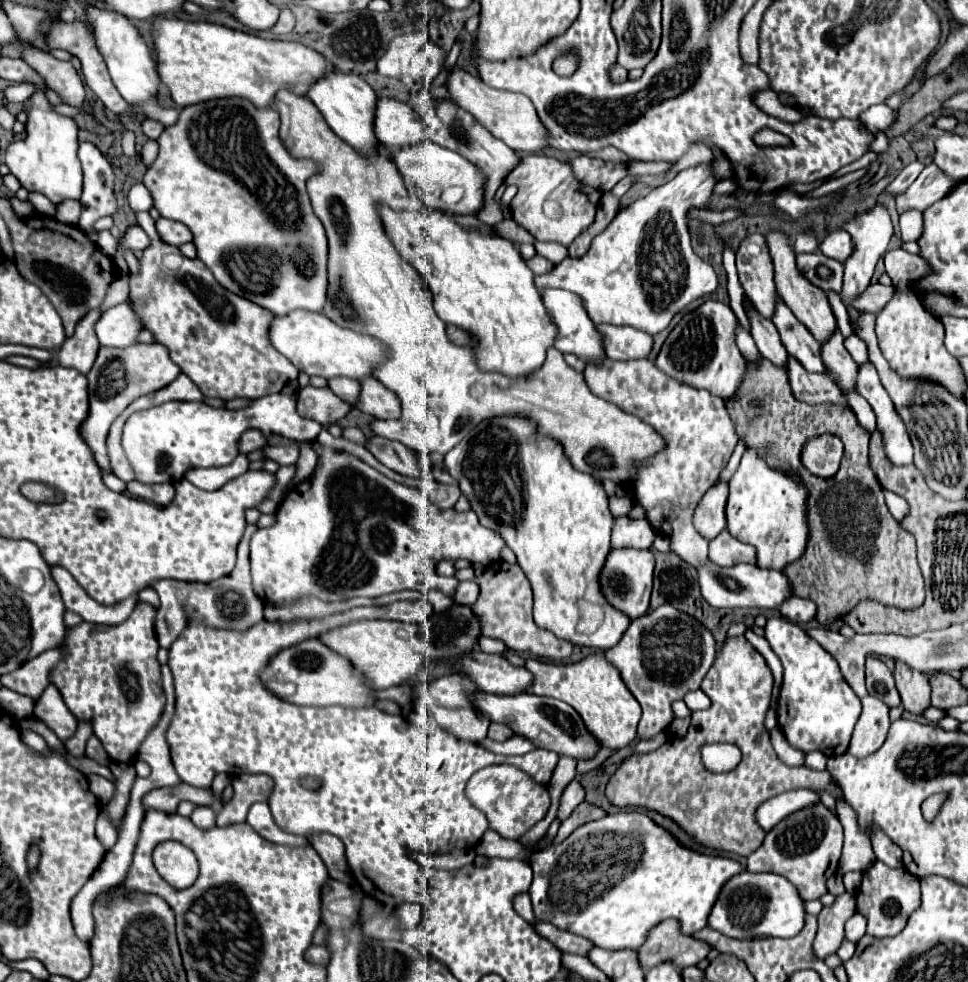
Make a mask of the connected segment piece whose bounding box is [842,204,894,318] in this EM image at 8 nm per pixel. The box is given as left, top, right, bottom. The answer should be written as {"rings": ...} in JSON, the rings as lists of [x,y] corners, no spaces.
{"rings":[[[874,204],[870,210],[866,210],[864,214],[860,216],[854,216],[850,220],[844,222],[842,230],[846,230],[850,236],[852,236],[852,244],[854,244],[854,252],[850,254],[850,258],[846,260],[846,272],[844,272],[844,286],[842,286],[842,300],[848,308],[848,314],[850,318],[858,318],[860,312],[856,312],[850,304],[854,302],[854,298],[858,294],[862,294],[862,290],[868,288],[870,284],[870,278],[874,274],[874,266],[880,258],[880,254],[886,252],[888,248],[888,242],[894,234],[894,228],[892,228],[892,220],[890,220],[890,214],[886,210],[884,204]]]}

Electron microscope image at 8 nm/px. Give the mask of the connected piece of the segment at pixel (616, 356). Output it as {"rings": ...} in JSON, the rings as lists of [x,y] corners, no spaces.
{"rings":[[[598,324],[598,332],[602,332],[602,346],[612,360],[648,358],[652,350],[652,336],[636,328],[610,328],[608,324]]]}

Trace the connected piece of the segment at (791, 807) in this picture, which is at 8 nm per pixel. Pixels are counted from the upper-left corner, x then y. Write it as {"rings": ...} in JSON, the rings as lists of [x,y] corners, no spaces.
{"rings":[[[806,788],[790,790],[790,792],[784,792],[784,794],[778,794],[778,796],[766,800],[758,808],[756,820],[758,820],[760,828],[764,828],[764,832],[770,832],[770,828],[774,828],[774,824],[778,824],[788,814],[792,814],[792,812],[796,812],[800,808],[812,806],[816,802],[820,802],[820,798],[812,790],[806,790]]]}

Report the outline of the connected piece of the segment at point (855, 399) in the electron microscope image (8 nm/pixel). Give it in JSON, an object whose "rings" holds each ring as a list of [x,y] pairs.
{"rings":[[[844,394],[844,396],[846,396],[846,400],[848,400],[848,404],[850,404],[850,408],[854,410],[854,414],[858,416],[858,422],[860,422],[866,430],[874,432],[874,430],[876,430],[876,416],[874,416],[870,404],[868,404],[866,400],[862,400],[862,396],[858,396],[858,394]]]}

